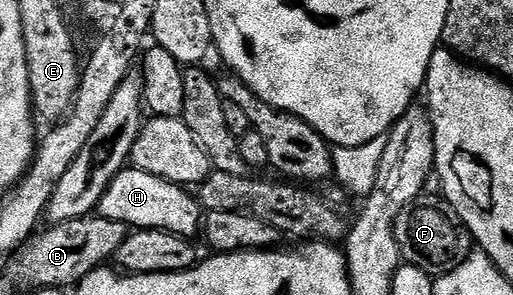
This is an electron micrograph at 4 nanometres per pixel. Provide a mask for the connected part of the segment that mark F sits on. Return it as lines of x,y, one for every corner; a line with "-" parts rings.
421,194
409,202
396,218
395,232
401,257
433,278
462,266
474,251
472,231
440,194

